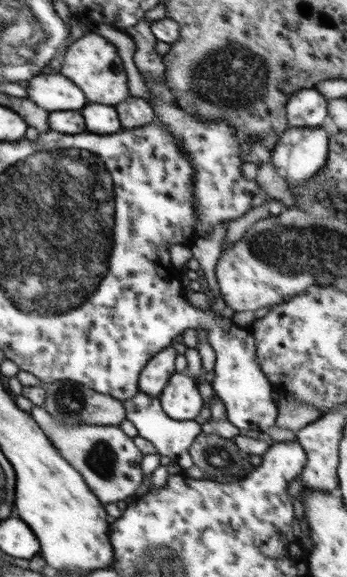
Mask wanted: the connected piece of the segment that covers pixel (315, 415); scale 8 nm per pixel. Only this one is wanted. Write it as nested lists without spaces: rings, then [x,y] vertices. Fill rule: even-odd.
[[[280,392],[278,397],[278,416],[274,426],[289,429],[296,434],[321,417],[316,406],[297,401],[291,393]]]

